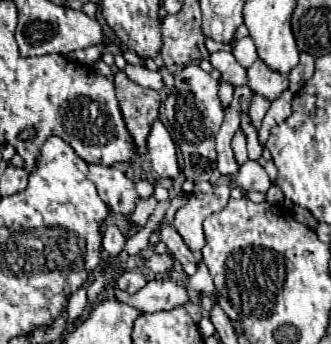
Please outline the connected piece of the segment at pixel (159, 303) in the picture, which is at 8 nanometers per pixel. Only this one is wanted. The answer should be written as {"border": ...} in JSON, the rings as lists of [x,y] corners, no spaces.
{"border":[[[148,281],[146,287],[142,287],[138,293],[126,293],[120,289],[114,289],[114,295],[118,301],[128,303],[136,307],[140,313],[154,313],[164,309],[174,309],[178,305],[188,303],[188,293],[184,287],[176,285],[174,281]]]}

